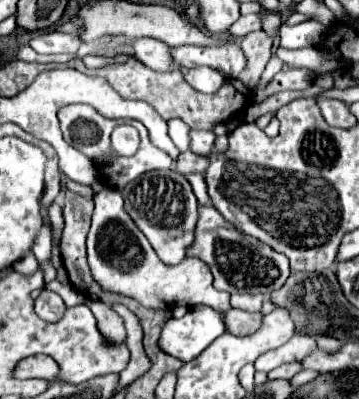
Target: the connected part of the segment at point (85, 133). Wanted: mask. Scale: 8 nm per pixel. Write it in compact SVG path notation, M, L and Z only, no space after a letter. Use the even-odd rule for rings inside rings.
M73 104L73 106L67 106L67 108L61 108L59 110L59 122L61 122L61 132L63 132L63 138L75 146L79 152L83 152L95 166L97 166L97 172L99 176L103 174L103 184L107 184L109 188L115 188L115 190L123 190L125 184L129 184L131 180L135 180L137 176L141 176L143 172L149 172L149 170L169 170L173 160L159 148L155 148L151 142L149 142L149 136L147 136L147 128L137 122L137 120L109 120L105 116L101 116L95 108L91 106L85 106L85 104ZM121 124L129 124L129 126L135 126L139 130L139 136L141 136L141 146L137 150L137 154L133 154L131 158L125 158L125 156L115 156L113 150L111 150L111 132L115 126L121 126Z

